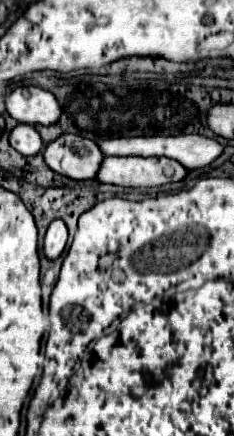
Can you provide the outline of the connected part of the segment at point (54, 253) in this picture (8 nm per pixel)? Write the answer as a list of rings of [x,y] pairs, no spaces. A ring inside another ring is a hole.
[[[60,219],[52,221],[48,231],[46,231],[46,237],[44,237],[44,255],[50,261],[58,259],[62,255],[62,251],[64,251],[66,239],[68,239],[68,229],[66,229],[64,221],[60,221]]]

